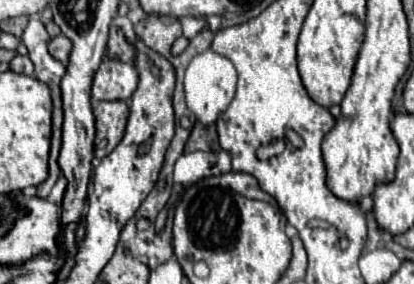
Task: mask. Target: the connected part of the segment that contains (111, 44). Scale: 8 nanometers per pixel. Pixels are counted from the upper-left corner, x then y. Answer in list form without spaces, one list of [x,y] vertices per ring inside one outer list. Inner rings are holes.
[[[118,26],[110,28],[110,40],[108,40],[108,52],[112,58],[122,62],[134,62],[136,48],[126,40],[124,32]]]

